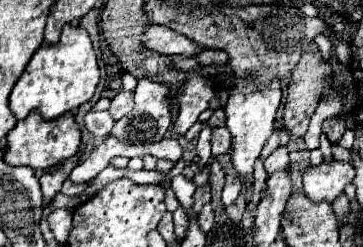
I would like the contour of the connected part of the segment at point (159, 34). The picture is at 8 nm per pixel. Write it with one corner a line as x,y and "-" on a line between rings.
148,26
146,32
142,34
142,44
148,50
154,50
154,52
160,52
160,54
166,54
166,56
176,54
176,56
184,56
184,58
196,56
202,50
206,50
204,46
194,44
186,36
182,36
178,32
172,32
166,26

